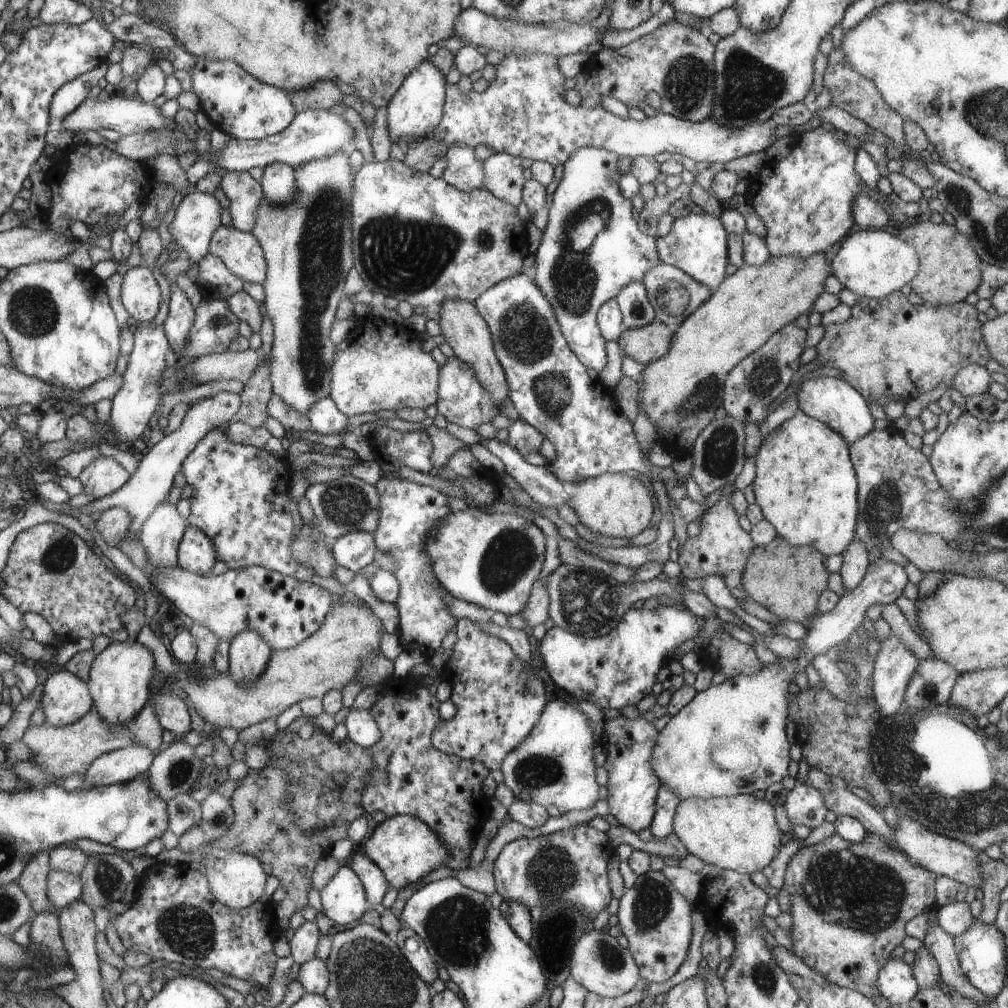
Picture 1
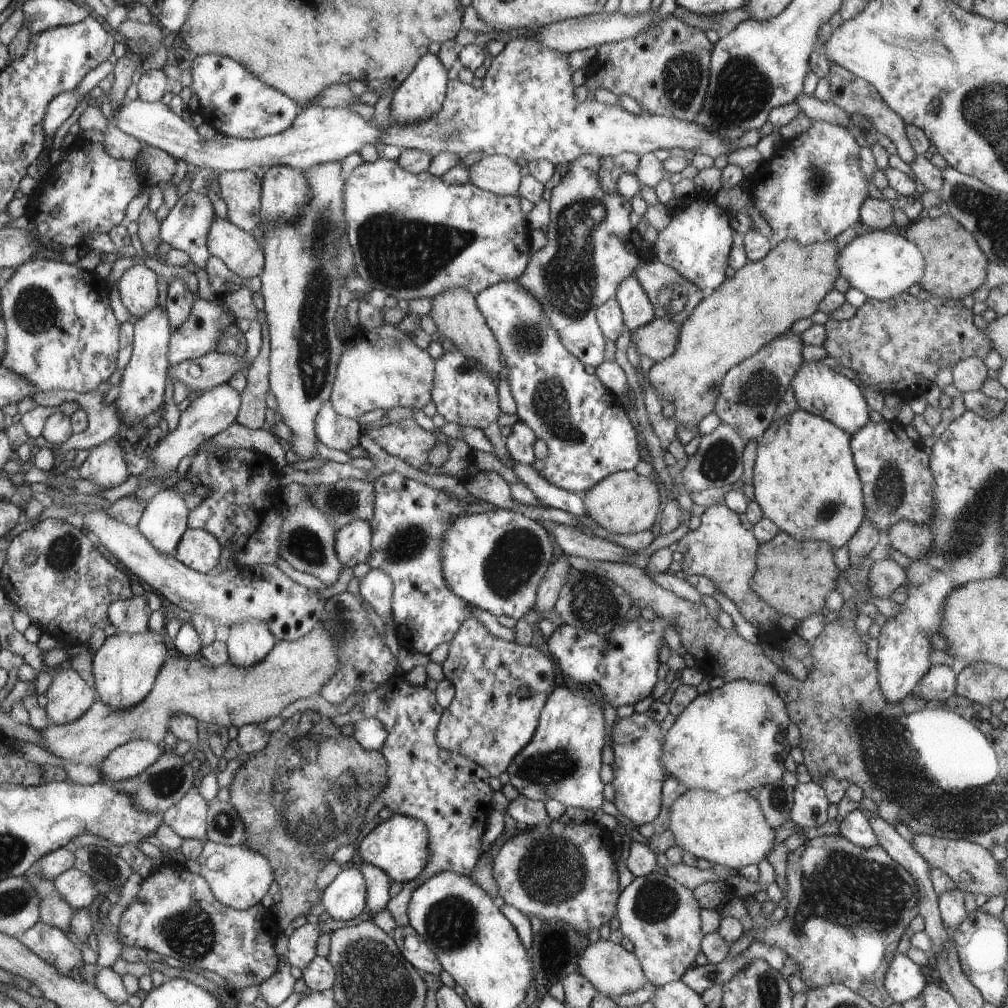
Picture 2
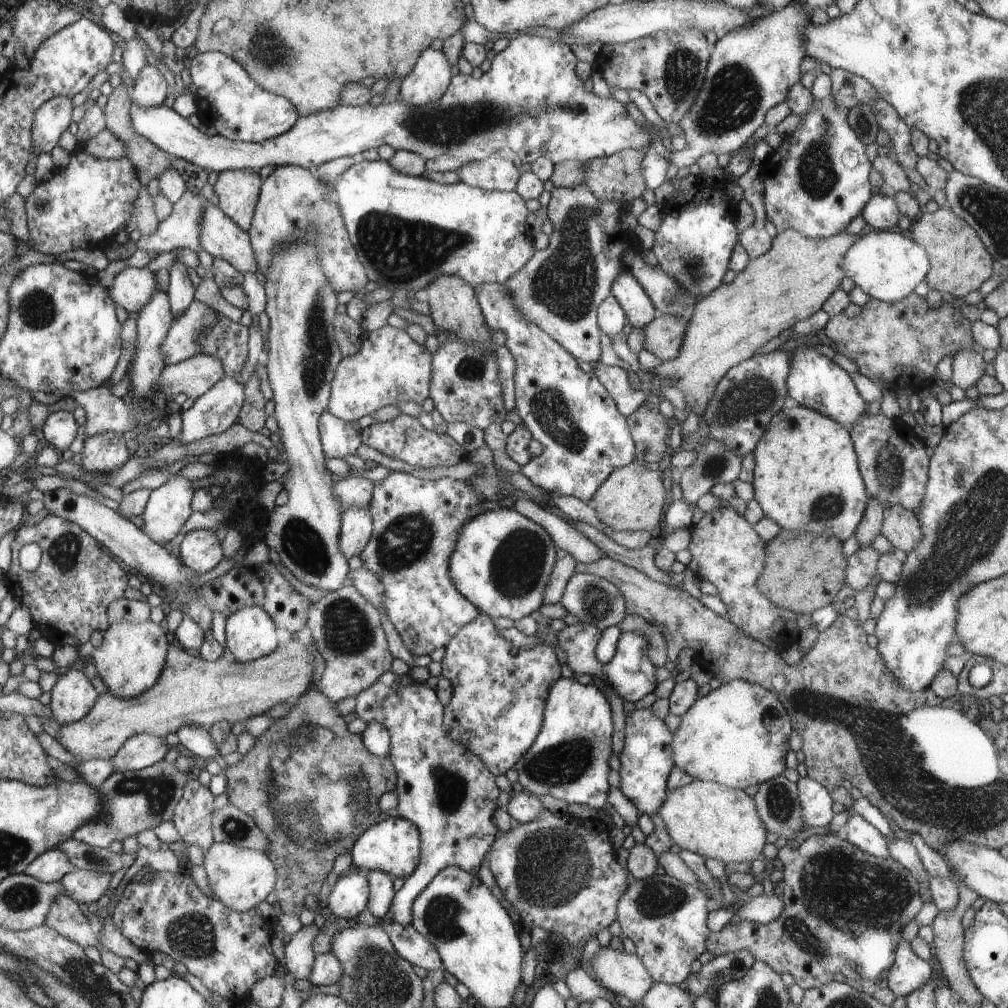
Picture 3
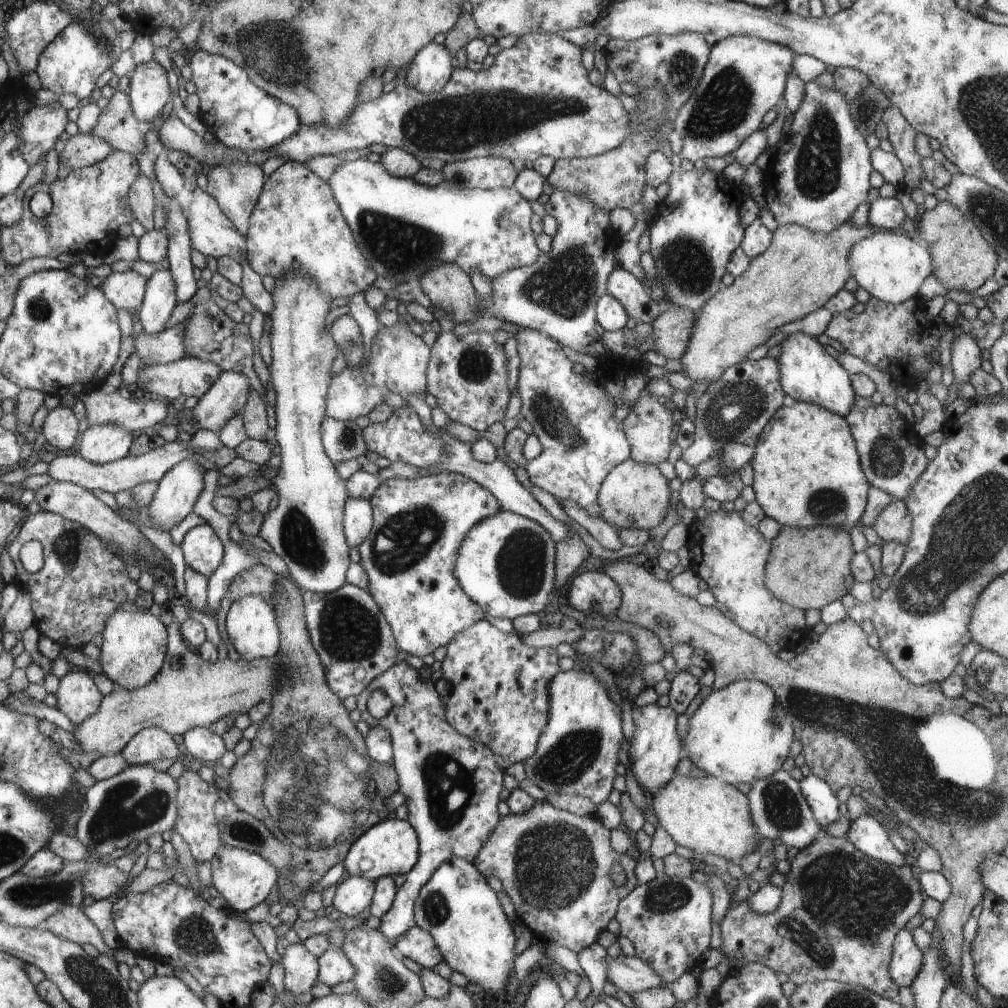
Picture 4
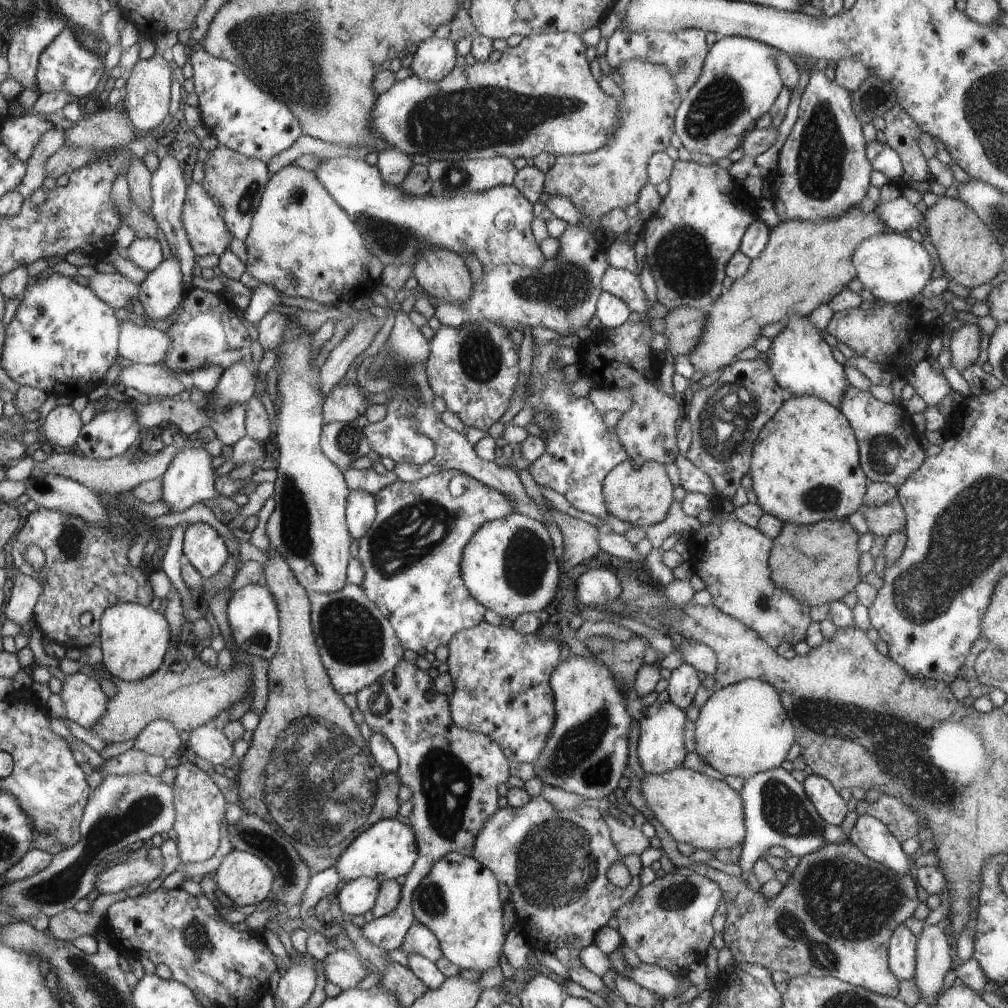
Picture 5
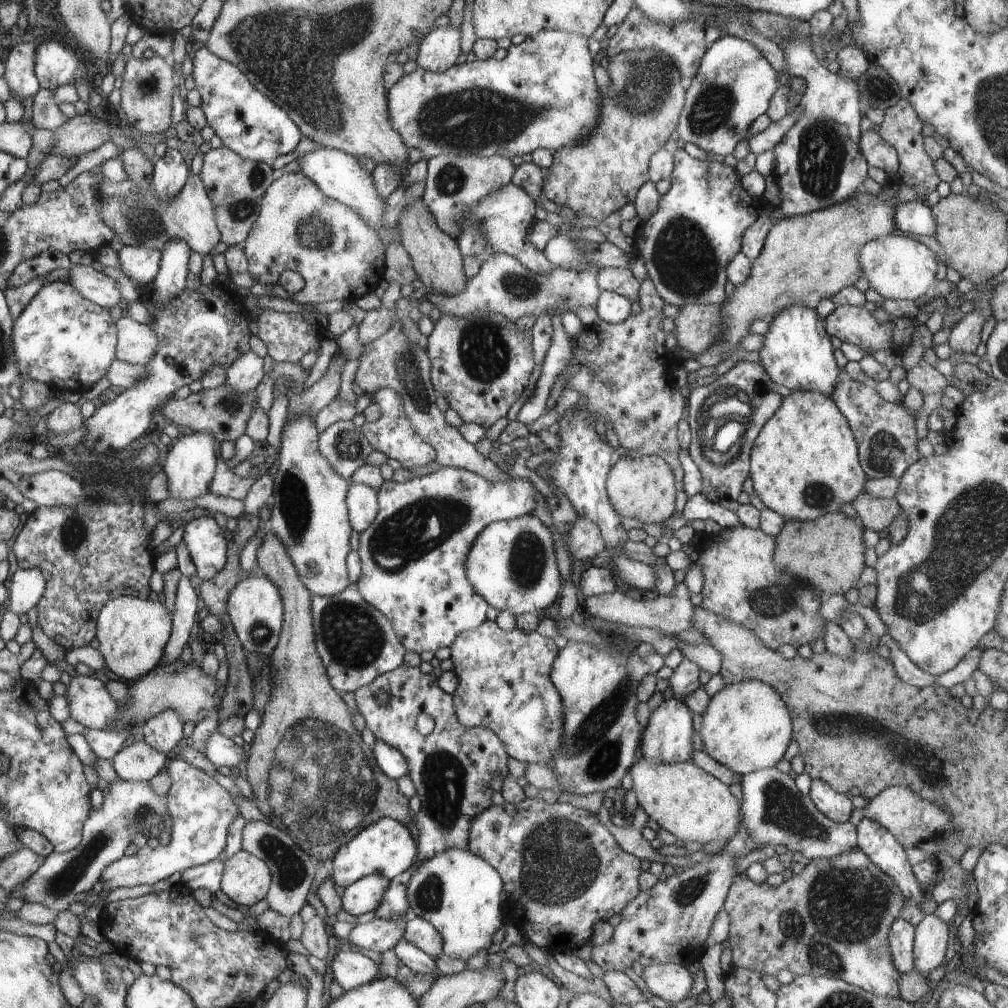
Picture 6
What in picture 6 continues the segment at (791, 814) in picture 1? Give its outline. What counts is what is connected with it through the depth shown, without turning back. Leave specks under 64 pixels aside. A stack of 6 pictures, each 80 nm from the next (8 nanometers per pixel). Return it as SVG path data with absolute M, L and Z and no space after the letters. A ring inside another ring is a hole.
M811 780L809 797L822 814L838 824L846 823L854 808L850 799L836 792L825 780Z

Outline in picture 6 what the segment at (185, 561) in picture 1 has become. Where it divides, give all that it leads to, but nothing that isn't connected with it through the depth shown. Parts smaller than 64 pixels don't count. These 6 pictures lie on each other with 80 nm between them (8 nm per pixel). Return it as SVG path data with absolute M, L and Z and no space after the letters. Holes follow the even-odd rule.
M201 517L185 525L183 543L195 564L198 581L210 580L224 568L229 542L211 517Z

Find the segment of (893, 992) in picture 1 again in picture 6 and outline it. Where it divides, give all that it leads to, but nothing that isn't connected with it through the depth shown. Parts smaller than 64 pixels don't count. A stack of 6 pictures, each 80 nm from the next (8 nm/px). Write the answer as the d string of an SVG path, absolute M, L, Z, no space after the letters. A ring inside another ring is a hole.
M898 917L889 930L889 947L893 965L900 974L914 971L914 939L915 926Z

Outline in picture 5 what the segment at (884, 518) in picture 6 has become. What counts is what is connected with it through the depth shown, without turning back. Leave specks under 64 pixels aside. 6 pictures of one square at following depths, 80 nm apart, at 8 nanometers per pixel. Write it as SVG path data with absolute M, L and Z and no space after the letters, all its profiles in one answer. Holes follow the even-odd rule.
M897 497L876 508L864 505L860 512L865 516L870 532L876 536L888 538L906 526L906 513Z

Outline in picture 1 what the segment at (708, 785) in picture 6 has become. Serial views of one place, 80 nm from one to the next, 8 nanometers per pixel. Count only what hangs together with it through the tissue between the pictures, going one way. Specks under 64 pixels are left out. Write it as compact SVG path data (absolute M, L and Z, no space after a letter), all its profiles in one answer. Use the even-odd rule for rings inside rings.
M754 795L690 797L679 802L673 832L690 854L723 871L754 874L766 868L780 848L780 828L773 804Z

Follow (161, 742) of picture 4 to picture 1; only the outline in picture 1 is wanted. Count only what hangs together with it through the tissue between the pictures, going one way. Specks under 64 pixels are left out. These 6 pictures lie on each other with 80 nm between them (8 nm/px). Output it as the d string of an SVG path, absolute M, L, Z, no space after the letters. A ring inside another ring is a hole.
M141 745L127 746L106 753L93 760L85 771L81 788L77 790L89 791L91 788L134 780L149 770L155 758L156 755L151 749Z

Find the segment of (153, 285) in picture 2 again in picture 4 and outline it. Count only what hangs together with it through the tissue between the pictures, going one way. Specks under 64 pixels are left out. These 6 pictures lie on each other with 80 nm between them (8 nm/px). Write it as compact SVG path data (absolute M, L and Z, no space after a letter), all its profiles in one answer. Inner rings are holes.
M134 270L114 271L100 285L108 299L118 308L136 312L144 302L149 279Z

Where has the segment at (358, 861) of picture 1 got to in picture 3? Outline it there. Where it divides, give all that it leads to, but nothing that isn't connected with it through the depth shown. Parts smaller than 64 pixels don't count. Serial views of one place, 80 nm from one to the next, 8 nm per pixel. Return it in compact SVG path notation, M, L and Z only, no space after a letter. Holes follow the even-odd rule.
M368 871L365 876L369 879L368 910L382 919L392 906L395 895L394 878L382 871Z

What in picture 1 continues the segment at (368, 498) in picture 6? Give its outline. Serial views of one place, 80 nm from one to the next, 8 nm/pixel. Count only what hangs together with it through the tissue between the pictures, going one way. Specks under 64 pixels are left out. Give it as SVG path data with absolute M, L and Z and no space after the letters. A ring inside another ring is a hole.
M356 530L334 540L331 551L337 566L358 573L373 563L377 546L370 533Z

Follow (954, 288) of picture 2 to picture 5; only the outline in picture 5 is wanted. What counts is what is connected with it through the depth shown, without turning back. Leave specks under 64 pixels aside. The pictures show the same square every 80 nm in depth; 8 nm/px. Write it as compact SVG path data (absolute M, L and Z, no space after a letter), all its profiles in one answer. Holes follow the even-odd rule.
M940 196L939 200L923 213L922 228L925 237L928 236L936 248L944 270L943 276L952 280L953 284L973 289L990 283L1006 260L1003 248L998 244L997 238L992 236L987 225L957 198Z

